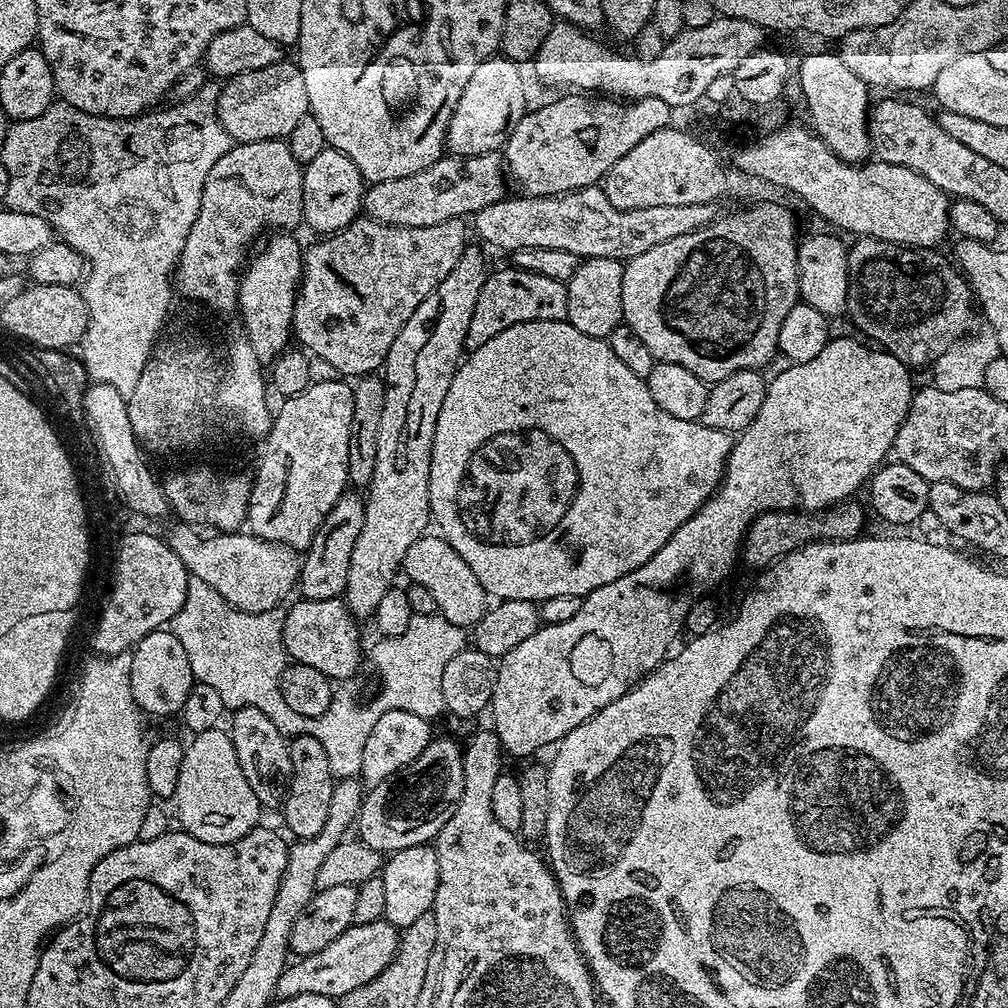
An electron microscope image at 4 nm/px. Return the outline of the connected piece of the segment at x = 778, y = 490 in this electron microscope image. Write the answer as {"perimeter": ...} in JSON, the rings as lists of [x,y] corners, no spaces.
{"perimeter":[[[829,339],[827,346],[822,350],[822,354],[818,354],[818,358],[810,358],[810,362],[802,362],[801,364],[789,363],[784,366],[788,368],[782,369],[773,380],[767,381],[768,389],[766,390],[766,398],[762,402],[762,410],[758,410],[758,418],[754,418],[754,422],[750,422],[750,426],[746,426],[746,430],[735,437],[732,453],[728,455],[728,466],[724,469],[724,479],[720,481],[718,491],[691,518],[682,522],[682,526],[678,526],[678,530],[674,530],[674,534],[666,542],[666,546],[662,546],[662,550],[658,550],[658,554],[654,554],[654,558],[650,558],[650,562],[638,566],[638,570],[634,570],[622,578],[614,578],[614,582],[606,582],[606,586],[598,586],[598,590],[594,590],[581,599],[578,614],[574,614],[574,618],[569,618],[567,622],[544,624],[534,635],[526,638],[526,642],[518,642],[518,646],[514,646],[514,650],[510,650],[505,656],[499,657],[490,713],[492,712],[492,720],[496,723],[494,731],[500,738],[500,747],[507,755],[509,752],[512,756],[535,757],[532,755],[539,748],[544,748],[547,744],[552,746],[563,740],[566,734],[570,734],[570,730],[582,726],[582,722],[586,722],[594,714],[598,714],[606,706],[610,706],[610,702],[614,702],[626,695],[627,692],[633,691],[634,686],[641,683],[649,672],[663,664],[670,652],[668,647],[675,642],[676,635],[681,635],[684,619],[692,603],[707,597],[711,593],[708,592],[711,588],[716,588],[723,582],[728,568],[734,567],[736,560],[738,564],[744,536],[748,533],[748,527],[752,525],[753,520],[761,512],[799,510],[805,514],[811,514],[823,512],[826,508],[835,508],[837,504],[845,503],[849,498],[855,497],[852,495],[859,488],[861,491],[871,480],[872,475],[876,473],[877,468],[889,459],[892,443],[898,434],[898,426],[902,426],[902,422],[910,410],[914,391],[913,373],[908,365],[902,363],[898,358],[894,358],[888,352],[875,346],[869,346],[859,339],[856,340]]]}

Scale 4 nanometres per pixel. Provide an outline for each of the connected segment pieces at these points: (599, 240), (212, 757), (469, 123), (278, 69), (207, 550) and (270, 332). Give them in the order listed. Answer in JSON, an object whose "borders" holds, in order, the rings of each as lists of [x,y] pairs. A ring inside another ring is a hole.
{"borders":[[[[603,187],[579,188],[560,196],[509,195],[475,213],[476,232],[481,245],[489,244],[511,254],[523,248],[566,250],[578,258],[614,258],[621,262],[646,254],[661,242],[670,242],[678,234],[690,234],[705,228],[718,215],[717,205],[646,206],[622,210],[606,198]]],[[[223,727],[197,732],[191,739],[187,741],[184,750],[182,770],[178,773],[178,790],[174,797],[176,816],[180,819],[179,827],[202,842],[229,844],[261,823],[260,803],[258,798],[254,798],[254,790],[250,790],[250,782],[246,782],[246,774],[242,774],[242,766],[238,766],[238,754],[234,750],[231,735]]],[[[497,54],[484,60],[478,70],[474,70],[474,78],[466,82],[466,90],[462,90],[462,98],[458,98],[458,106],[454,106],[454,114],[448,123],[446,148],[454,156],[477,156],[487,152],[500,152],[508,135],[518,126],[518,122],[529,111],[528,96],[524,93],[524,76],[521,65],[508,60],[504,55]]],[[[296,62],[288,63],[262,66],[262,70],[246,70],[246,74],[231,77],[221,87],[216,113],[229,141],[245,144],[283,140],[291,134],[303,116],[309,113],[306,81],[302,79],[300,65]]],[[[179,527],[170,529],[166,539],[174,554],[182,558],[182,566],[186,566],[189,576],[202,578],[210,590],[218,590],[218,594],[222,594],[225,604],[239,612],[279,609],[289,599],[288,591],[297,587],[302,563],[297,549],[274,544],[244,530],[199,536],[195,527]]],[[[280,230],[269,235],[263,241],[264,245],[259,245],[260,253],[256,257],[253,255],[243,269],[240,292],[236,295],[238,313],[240,312],[240,320],[244,323],[243,335],[264,366],[277,360],[289,347],[294,336],[292,319],[296,305],[296,289],[300,286],[300,271],[304,269],[304,254],[302,244],[292,236],[295,235]]]]}

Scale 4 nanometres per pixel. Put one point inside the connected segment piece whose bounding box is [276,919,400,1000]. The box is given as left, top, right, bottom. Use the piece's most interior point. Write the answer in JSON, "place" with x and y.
{"place":[361,952]}

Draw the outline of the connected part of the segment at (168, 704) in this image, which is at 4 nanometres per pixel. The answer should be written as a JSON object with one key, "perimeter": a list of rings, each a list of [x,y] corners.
{"perimeter":[[[156,629],[136,644],[131,658],[131,694],[137,707],[149,717],[177,715],[196,682],[182,642],[171,629]]]}

